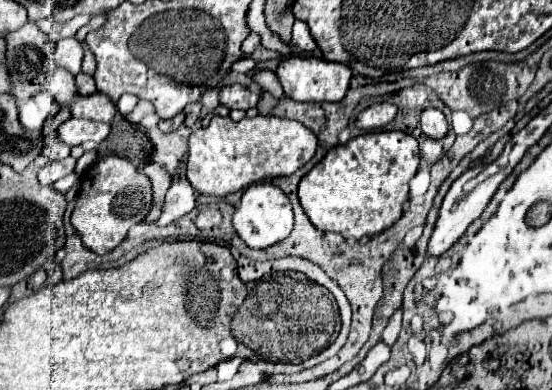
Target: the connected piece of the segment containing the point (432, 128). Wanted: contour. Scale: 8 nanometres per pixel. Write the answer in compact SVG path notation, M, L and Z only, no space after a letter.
M427 109L421 113L421 129L431 139L443 139L447 135L449 123L441 111Z

